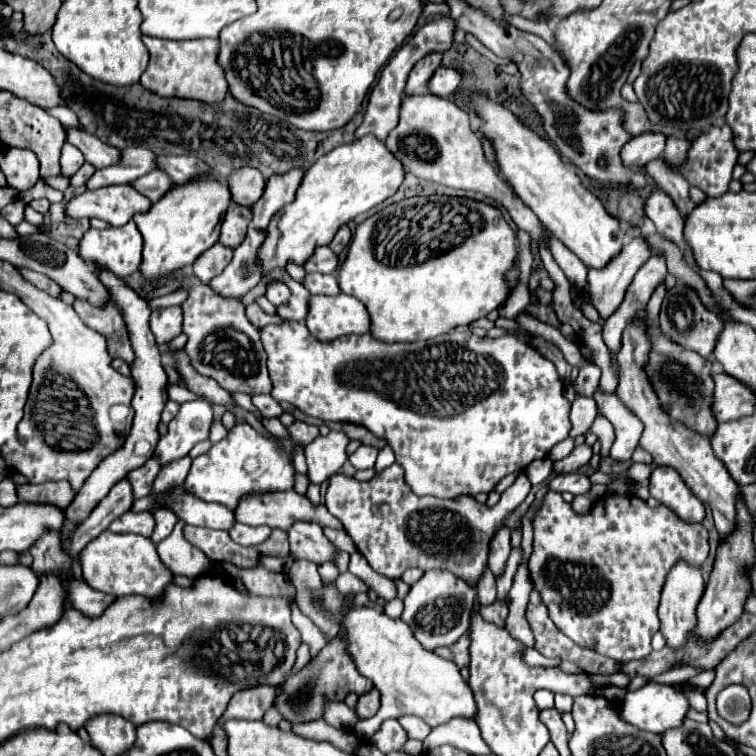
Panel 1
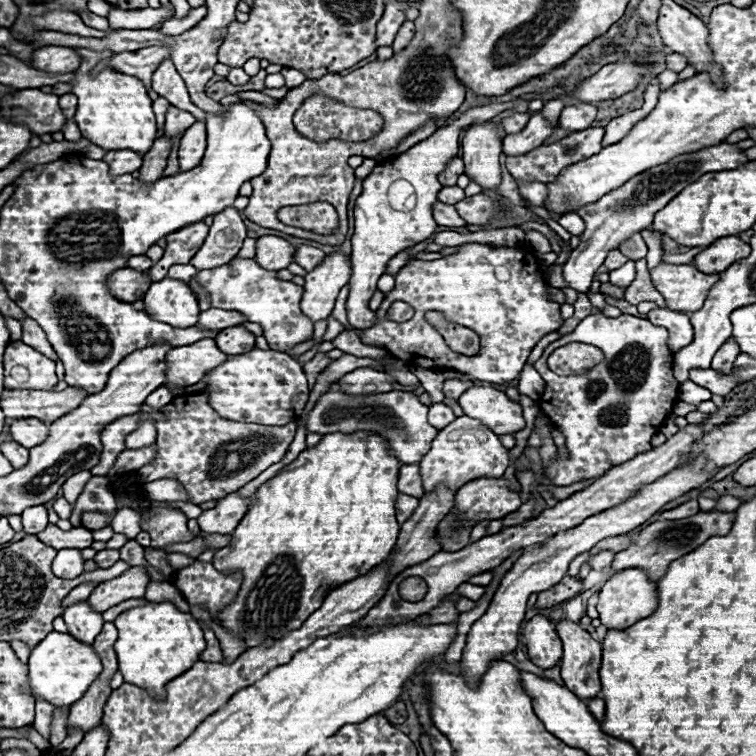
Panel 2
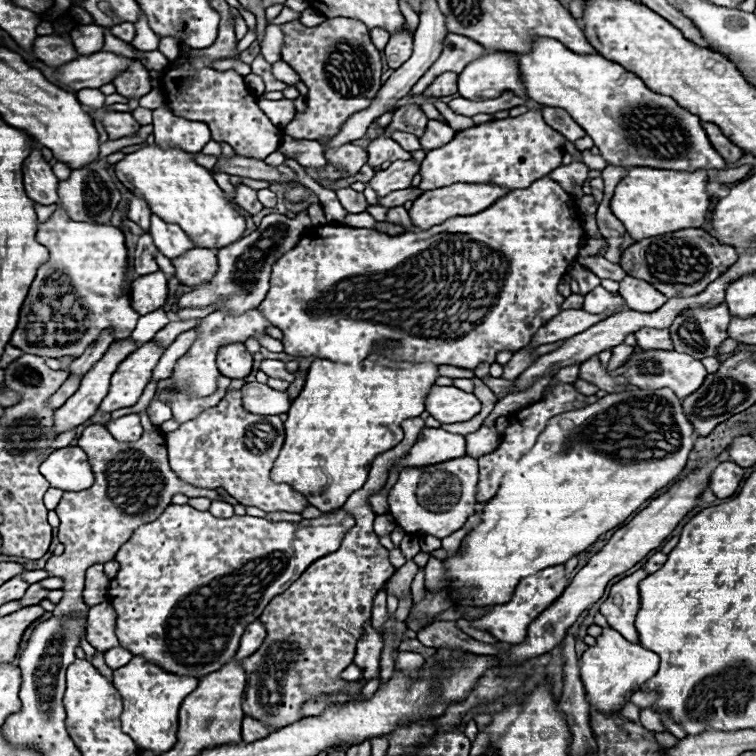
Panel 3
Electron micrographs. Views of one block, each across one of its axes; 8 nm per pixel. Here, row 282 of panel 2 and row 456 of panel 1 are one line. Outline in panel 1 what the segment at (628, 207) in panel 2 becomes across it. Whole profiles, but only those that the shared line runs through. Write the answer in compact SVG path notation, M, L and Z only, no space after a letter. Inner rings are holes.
M582 444L582 446L576 446L572 454L568 454L566 458L562 460L556 460L552 464L552 472L554 474L570 474L570 472L576 472L578 468L586 466L588 460L592 456L592 448L588 444Z

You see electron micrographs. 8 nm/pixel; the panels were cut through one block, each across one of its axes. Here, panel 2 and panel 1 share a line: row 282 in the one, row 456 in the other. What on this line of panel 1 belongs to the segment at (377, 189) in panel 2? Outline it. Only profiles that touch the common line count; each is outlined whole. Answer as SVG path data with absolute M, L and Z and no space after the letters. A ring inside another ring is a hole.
M360 446L360 448L348 458L348 462L350 462L356 470L366 470L366 468L372 468L372 466L374 466L376 456L378 456L378 450L376 450L376 448L372 448L372 446Z

